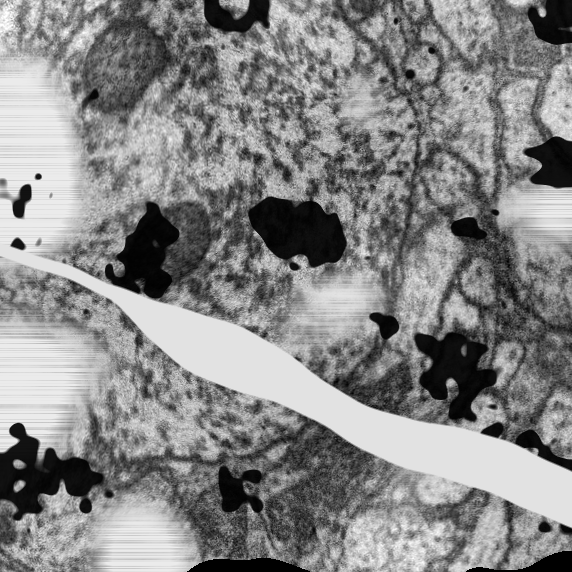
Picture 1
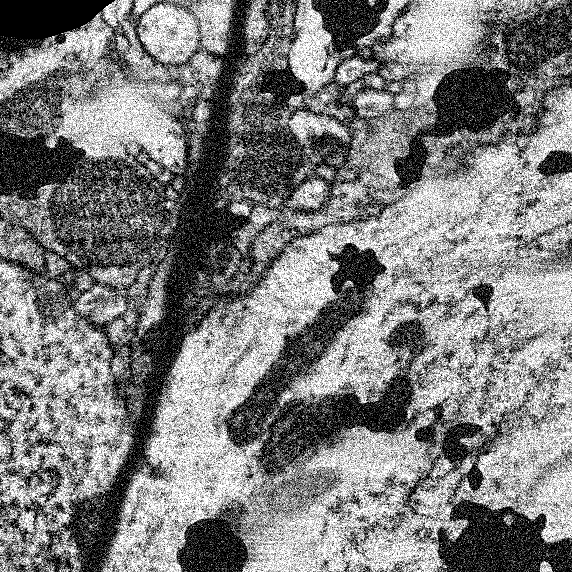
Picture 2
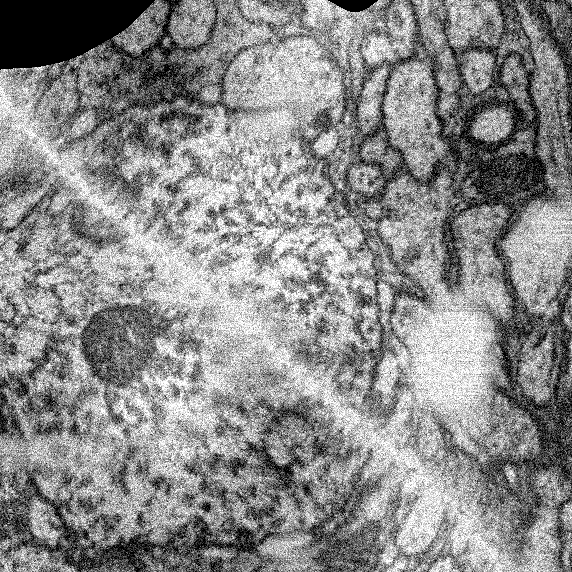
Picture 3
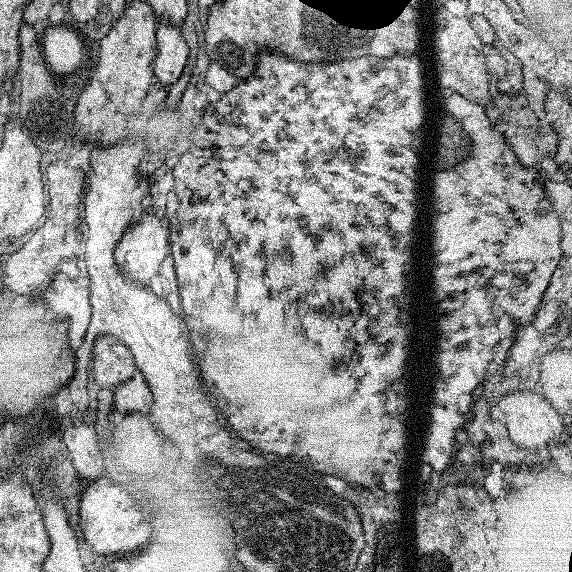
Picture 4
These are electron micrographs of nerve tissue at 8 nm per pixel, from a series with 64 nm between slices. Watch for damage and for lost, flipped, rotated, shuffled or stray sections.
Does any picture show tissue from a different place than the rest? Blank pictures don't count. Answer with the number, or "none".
2

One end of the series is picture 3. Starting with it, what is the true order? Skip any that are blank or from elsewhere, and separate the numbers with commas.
3, 1, 4

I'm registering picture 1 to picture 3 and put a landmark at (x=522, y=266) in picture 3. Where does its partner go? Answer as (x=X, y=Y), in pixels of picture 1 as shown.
(x=559, y=131)

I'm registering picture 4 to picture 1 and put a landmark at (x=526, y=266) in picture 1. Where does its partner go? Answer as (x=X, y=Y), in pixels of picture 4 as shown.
(x=65, y=346)

